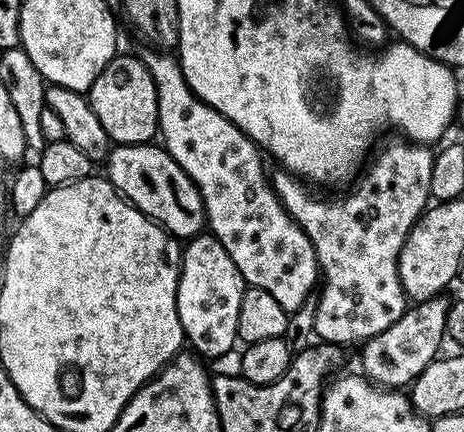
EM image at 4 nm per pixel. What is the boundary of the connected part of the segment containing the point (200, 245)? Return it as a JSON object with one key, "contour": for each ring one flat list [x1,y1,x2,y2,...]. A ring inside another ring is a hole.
{"contour":[[205,231,184,242,181,250,181,274,177,280,179,323,185,332,186,342,190,346,193,344,192,348,202,358,221,357,224,353,232,351,233,344,238,344,239,303,243,303,246,288,244,279,239,275,239,267,235,267,235,259,231,259,231,255,227,255,223,243,219,243,219,239,214,237,212,233]]}

